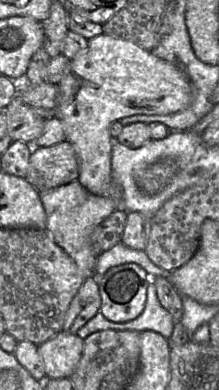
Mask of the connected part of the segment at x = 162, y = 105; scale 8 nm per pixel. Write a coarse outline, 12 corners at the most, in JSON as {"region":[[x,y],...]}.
{"region":[[88,40],[58,85],[78,181],[109,196],[110,124],[187,108],[186,75],[134,43]]}

